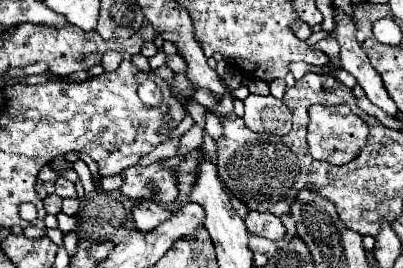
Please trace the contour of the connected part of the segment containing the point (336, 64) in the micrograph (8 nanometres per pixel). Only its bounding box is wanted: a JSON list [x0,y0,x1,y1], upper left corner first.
[315,32,341,72]

